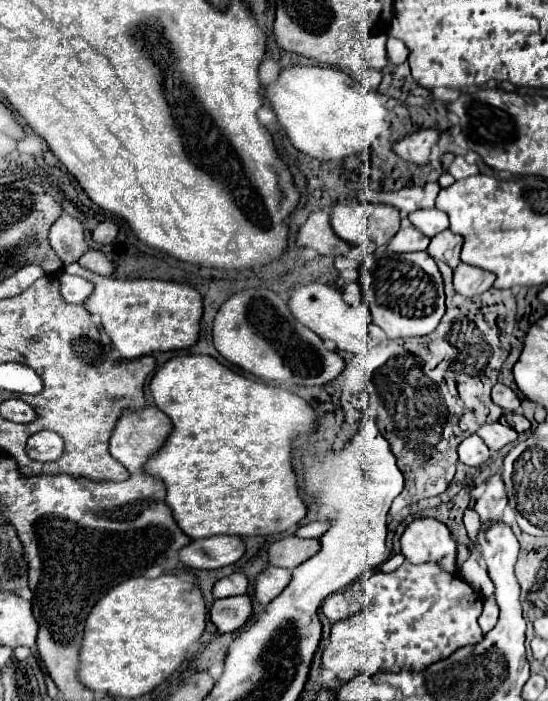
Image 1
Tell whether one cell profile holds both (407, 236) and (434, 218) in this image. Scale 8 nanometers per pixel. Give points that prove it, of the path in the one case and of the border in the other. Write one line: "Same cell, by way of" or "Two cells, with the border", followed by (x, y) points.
Two cells, with the border (407, 224), (409, 226), (415, 227), (418, 231), (421, 231), (426, 237), (431, 238)

